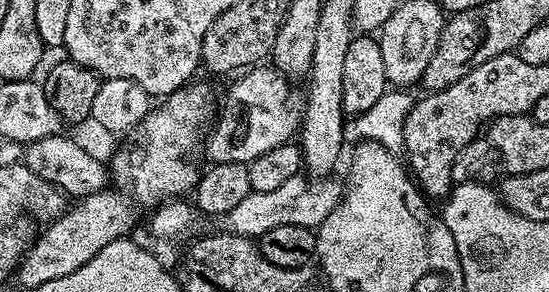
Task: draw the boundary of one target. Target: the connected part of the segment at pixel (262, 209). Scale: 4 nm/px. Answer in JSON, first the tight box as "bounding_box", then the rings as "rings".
{"bounding_box":[220,173,343,240],"rings":[[[305,173],[292,176],[281,188],[273,192],[251,192],[236,204],[227,214],[221,215],[220,222],[225,233],[238,234],[251,240],[261,239],[264,232],[272,232],[272,228],[280,228],[288,224],[316,228],[331,214],[342,200],[343,183],[337,182],[334,176],[307,176]]]}

